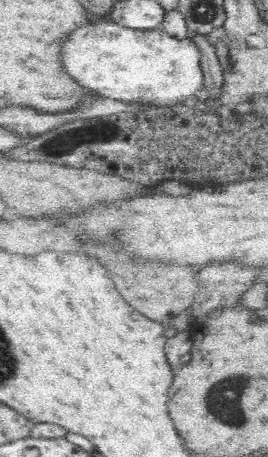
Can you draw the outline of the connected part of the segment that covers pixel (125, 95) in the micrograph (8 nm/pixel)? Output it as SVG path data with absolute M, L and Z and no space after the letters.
M107 16L75 29L63 41L61 63L67 75L91 94L119 102L179 106L204 89L200 52L191 39L175 39L160 28L125 28Z

